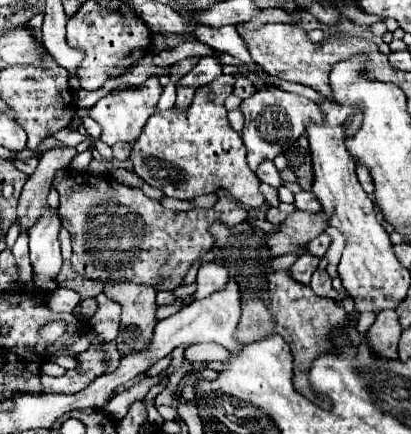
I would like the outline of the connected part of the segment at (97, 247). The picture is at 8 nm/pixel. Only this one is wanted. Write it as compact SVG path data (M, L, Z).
M60 169L54 177L54 187L60 193L60 209L58 215L62 219L62 227L72 235L72 269L84 279L102 281L102 283L138 283L138 285L152 285L154 289L162 283L160 291L174 291L182 285L184 275L192 267L192 263L208 253L214 247L214 235L210 233L210 225L214 221L222 221L228 227L238 225L244 221L246 209L234 203L228 195L220 195L216 207L212 209L192 209L186 213L176 213L164 209L160 201L148 199L140 189L126 187L118 183L110 175L92 175L92 173L78 173L74 169Z

